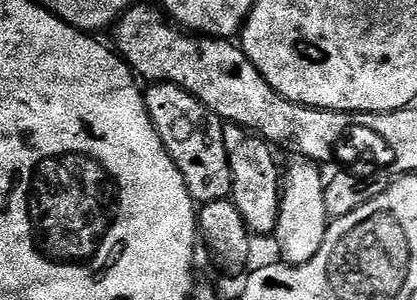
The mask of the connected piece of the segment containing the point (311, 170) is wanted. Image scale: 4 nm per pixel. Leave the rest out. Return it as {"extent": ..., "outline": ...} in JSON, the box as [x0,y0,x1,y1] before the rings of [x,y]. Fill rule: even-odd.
{"extent":[277,163,328,265],"outline":[[[294,163],[284,173],[282,209],[278,213],[277,240],[282,240],[281,260],[287,265],[303,265],[311,261],[324,243],[328,218],[326,215],[326,187],[317,164]]]}

